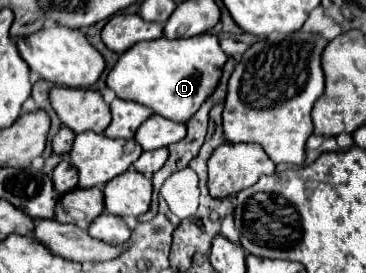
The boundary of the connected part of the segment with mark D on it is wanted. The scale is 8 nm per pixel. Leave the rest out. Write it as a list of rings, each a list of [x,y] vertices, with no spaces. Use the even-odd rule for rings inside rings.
[[[205,32],[185,40],[169,40],[161,36],[151,42],[139,42],[121,54],[107,76],[107,86],[117,98],[143,104],[151,108],[153,114],[173,122],[187,122],[217,88],[225,62],[227,56],[215,34]]]

